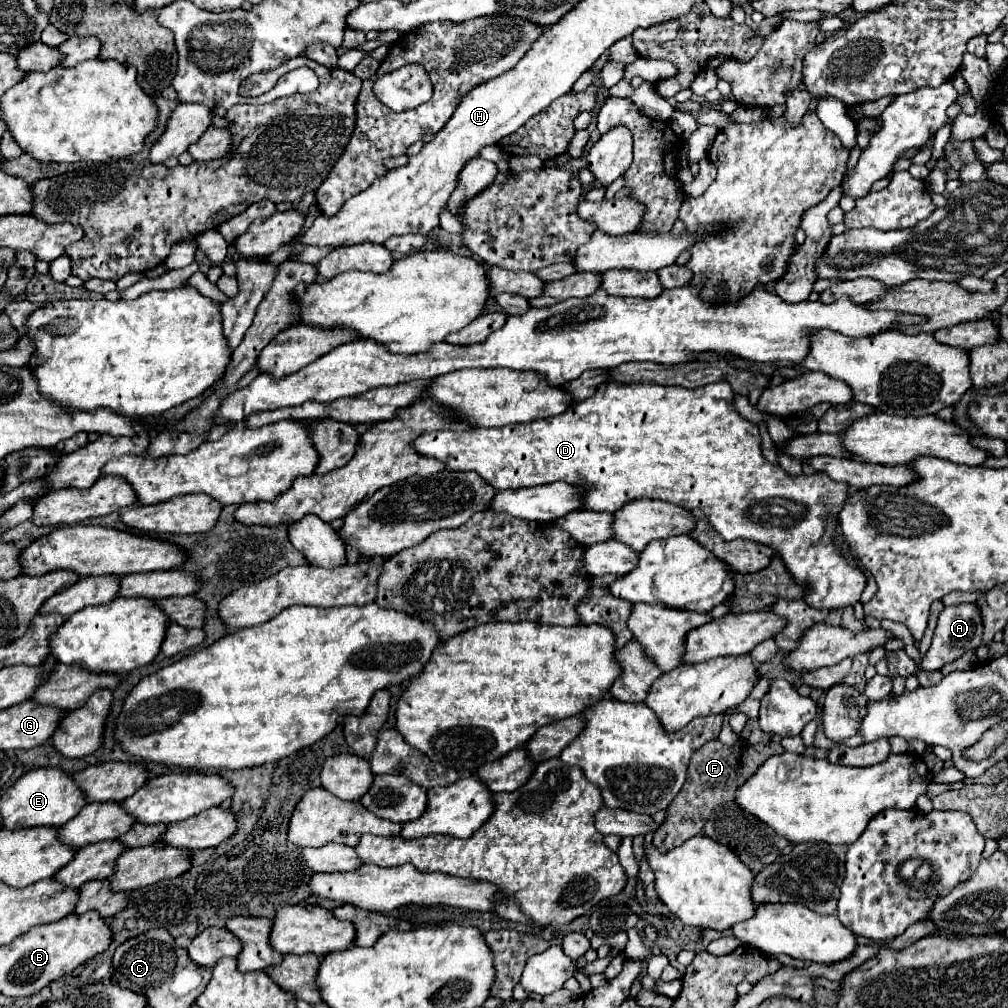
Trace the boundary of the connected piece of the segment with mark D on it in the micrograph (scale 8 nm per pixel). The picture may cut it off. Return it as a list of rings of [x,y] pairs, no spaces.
[[[607,382],[603,386],[599,386],[599,390],[595,392],[595,396],[573,404],[565,414],[553,416],[553,418],[543,418],[543,420],[533,420],[533,422],[525,422],[525,424],[511,424],[511,426],[501,426],[501,428],[473,428],[467,432],[457,432],[457,430],[439,430],[439,432],[431,432],[431,434],[421,434],[415,440],[415,448],[419,448],[419,452],[423,456],[433,456],[437,460],[443,460],[445,466],[449,470],[459,470],[459,472],[467,472],[473,470],[477,472],[483,480],[491,482],[491,486],[495,486],[497,490],[517,490],[517,488],[529,488],[529,486],[541,486],[541,484],[549,484],[549,482],[569,482],[573,486],[583,486],[585,488],[585,508],[587,510],[597,510],[597,512],[617,512],[621,506],[625,506],[631,500],[637,498],[655,498],[655,500],[665,500],[671,504],[703,504],[699,506],[701,510],[707,512],[709,522],[713,524],[713,528],[725,538],[725,540],[753,540],[753,542],[761,542],[765,546],[771,546],[777,550],[777,554],[783,558],[787,570],[793,574],[793,578],[799,584],[805,584],[807,594],[805,600],[807,604],[811,604],[813,608],[819,610],[843,610],[845,606],[857,604],[861,598],[861,592],[865,590],[865,574],[849,564],[845,560],[845,556],[839,552],[839,548],[835,546],[835,530],[837,530],[837,518],[839,512],[845,504],[845,500],[849,498],[849,486],[845,482],[835,482],[831,480],[825,472],[815,472],[811,476],[789,476],[779,464],[771,464],[763,458],[761,454],[761,432],[757,428],[755,422],[749,422],[745,418],[741,418],[733,406],[735,402],[735,392],[727,382],[715,382],[715,384],[707,384],[695,390],[689,388],[681,388],[681,386],[661,386],[655,382],[631,382],[631,384],[621,384],[621,382]]]

